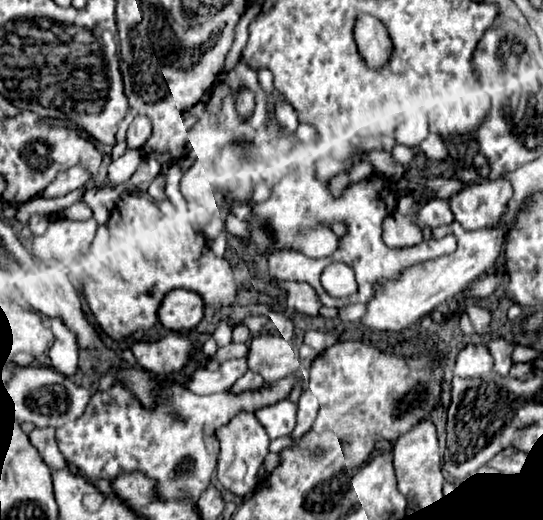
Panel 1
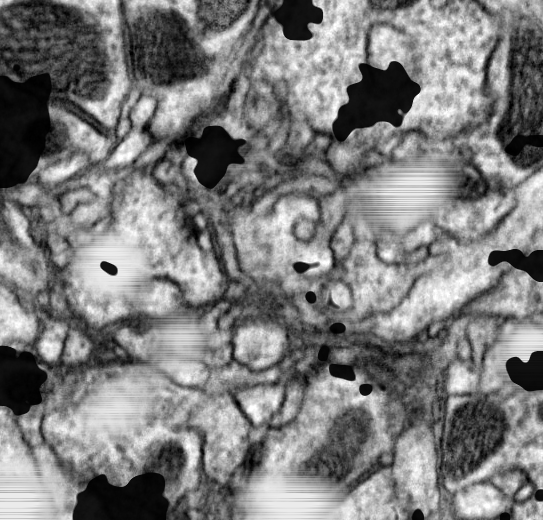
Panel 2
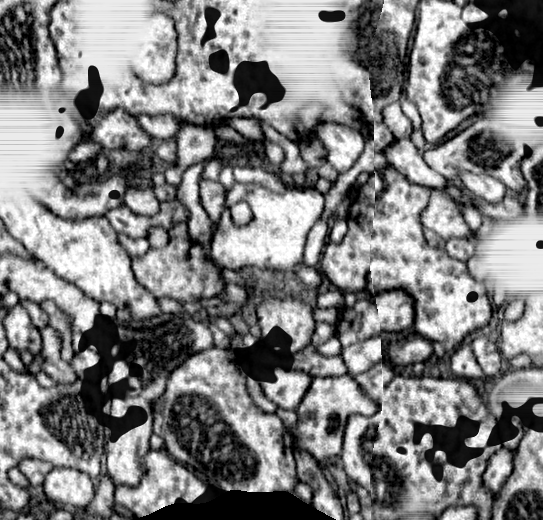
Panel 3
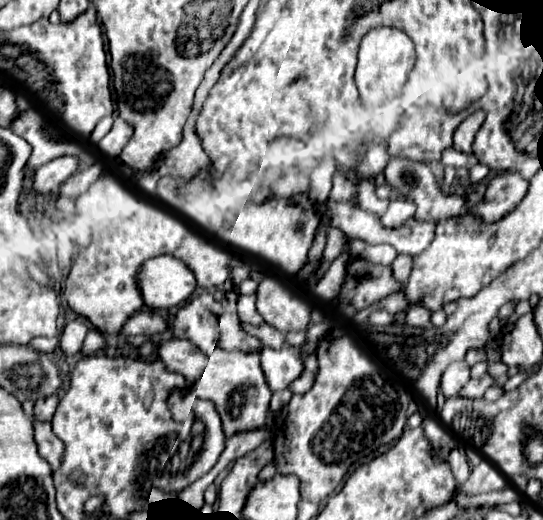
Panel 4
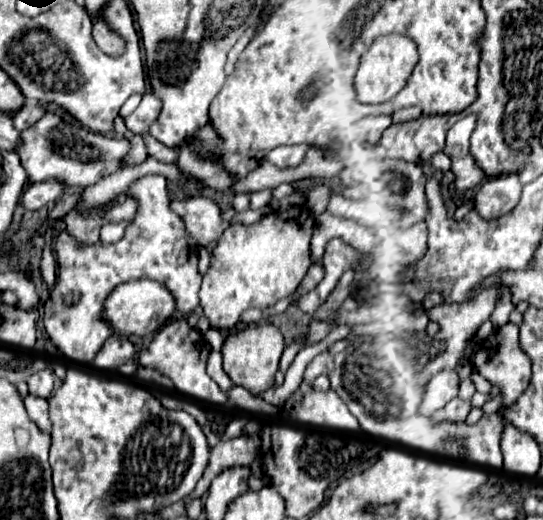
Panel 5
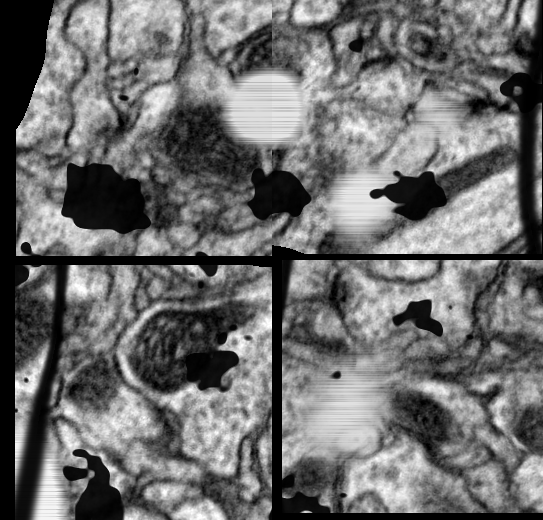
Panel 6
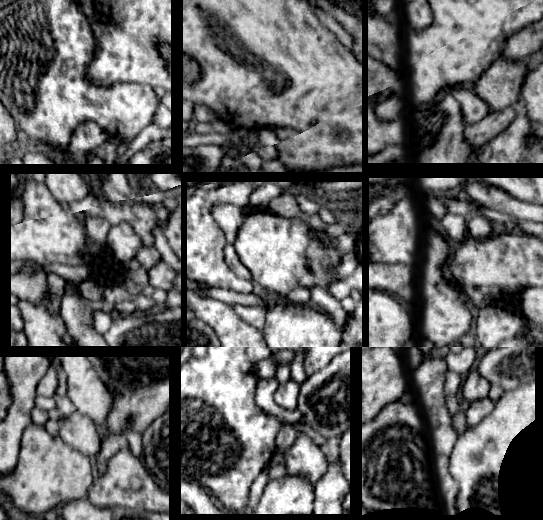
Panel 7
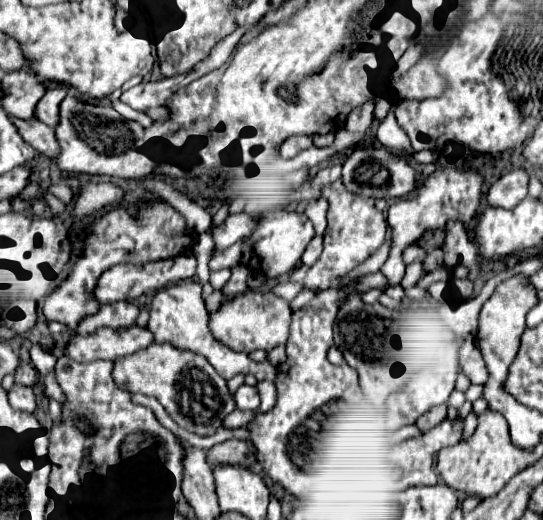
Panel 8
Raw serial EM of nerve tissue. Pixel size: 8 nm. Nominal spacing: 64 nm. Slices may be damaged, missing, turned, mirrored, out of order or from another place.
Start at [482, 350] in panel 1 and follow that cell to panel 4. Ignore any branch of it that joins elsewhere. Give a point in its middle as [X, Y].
[457, 376]

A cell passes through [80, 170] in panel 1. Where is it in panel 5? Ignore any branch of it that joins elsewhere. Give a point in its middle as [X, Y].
[37, 196]

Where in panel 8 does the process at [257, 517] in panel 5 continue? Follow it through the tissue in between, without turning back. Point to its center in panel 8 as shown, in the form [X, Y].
[240, 490]

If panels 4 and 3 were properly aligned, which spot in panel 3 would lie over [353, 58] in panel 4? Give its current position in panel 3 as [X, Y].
[182, 49]

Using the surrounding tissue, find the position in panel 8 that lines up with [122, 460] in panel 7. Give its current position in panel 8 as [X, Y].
[405, 447]

